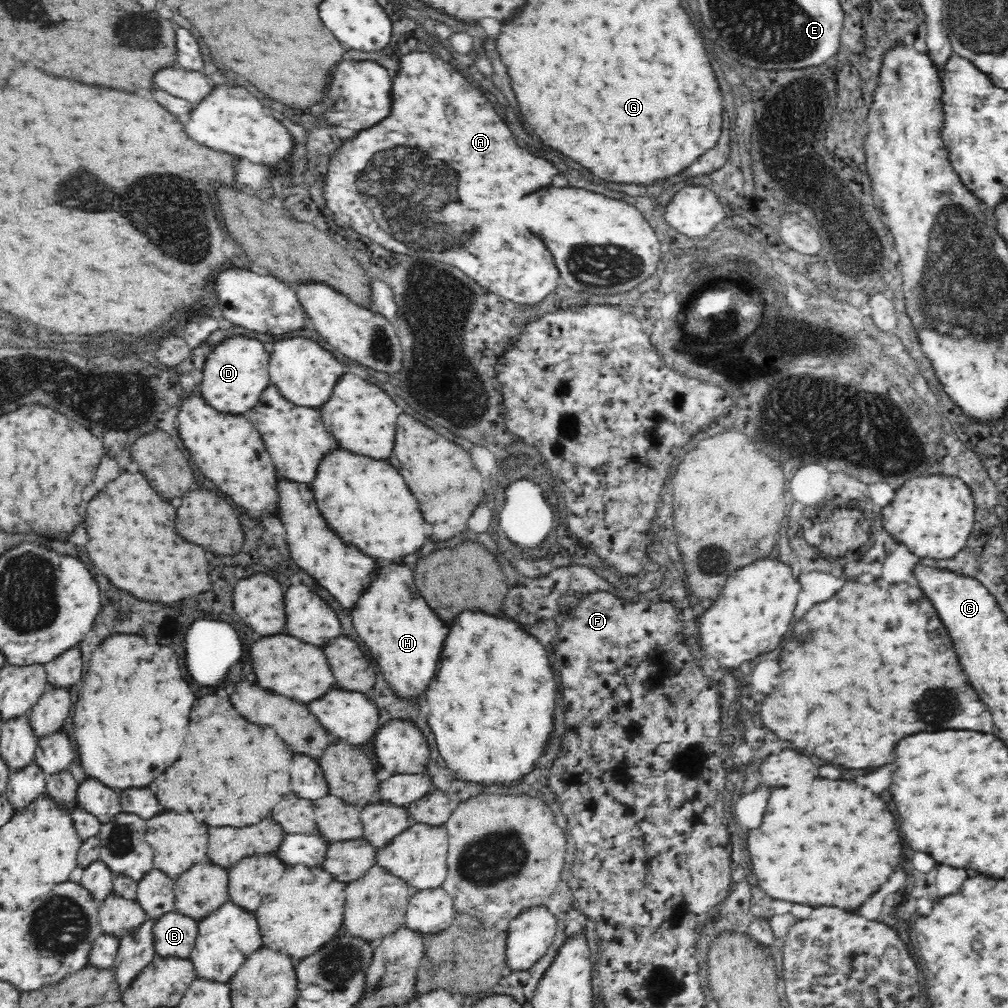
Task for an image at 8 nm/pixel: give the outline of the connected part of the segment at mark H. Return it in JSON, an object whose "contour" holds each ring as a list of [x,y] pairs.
{"contour":[[[406,566],[392,568],[394,570],[380,570],[378,582],[372,584],[366,596],[362,596],[358,608],[352,614],[352,622],[390,690],[400,698],[416,700],[430,688],[430,682],[436,678],[444,650],[442,646],[448,638],[448,628],[420,598],[416,586],[412,586],[412,570]]]}

